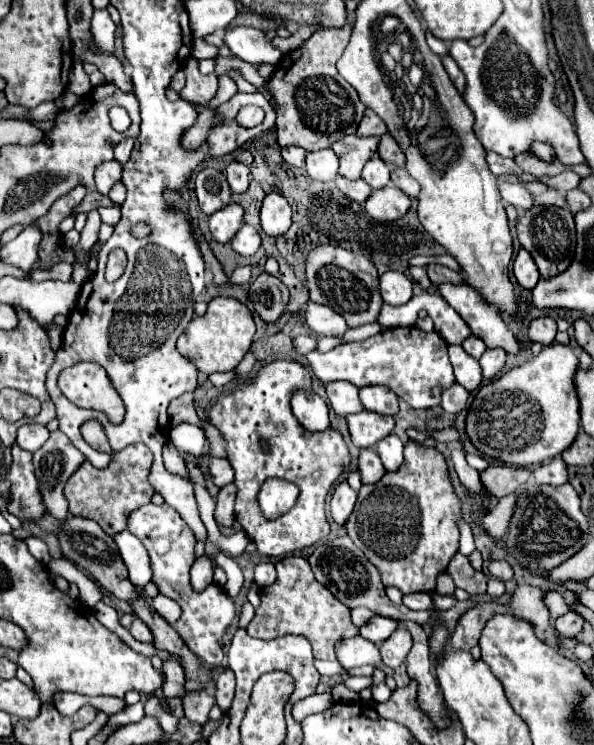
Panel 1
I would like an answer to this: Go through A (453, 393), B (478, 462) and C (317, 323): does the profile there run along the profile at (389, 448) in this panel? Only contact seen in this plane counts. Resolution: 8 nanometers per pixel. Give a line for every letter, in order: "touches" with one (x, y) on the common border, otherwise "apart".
A: apart
B: apart
C: apart

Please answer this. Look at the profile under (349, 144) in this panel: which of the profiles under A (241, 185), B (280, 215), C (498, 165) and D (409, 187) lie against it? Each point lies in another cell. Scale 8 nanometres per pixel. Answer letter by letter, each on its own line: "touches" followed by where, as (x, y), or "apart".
A: apart
B: apart
C: apart
D: apart

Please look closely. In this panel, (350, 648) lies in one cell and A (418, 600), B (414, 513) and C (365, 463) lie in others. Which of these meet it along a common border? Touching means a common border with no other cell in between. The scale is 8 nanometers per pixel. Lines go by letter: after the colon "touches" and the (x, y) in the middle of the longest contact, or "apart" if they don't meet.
A: apart
B: apart
C: apart

